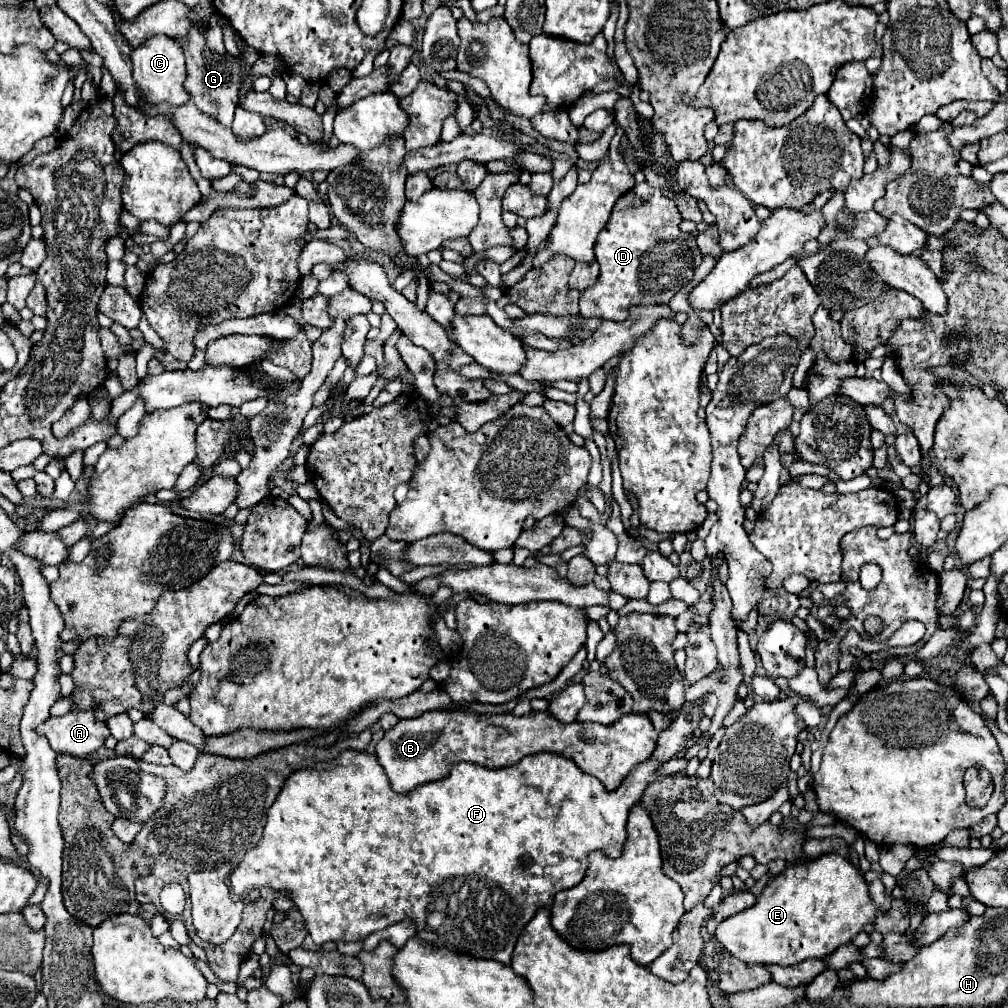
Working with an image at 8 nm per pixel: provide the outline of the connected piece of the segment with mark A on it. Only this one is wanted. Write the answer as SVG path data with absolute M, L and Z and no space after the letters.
M68 712L62 718L48 718L44 724L37 727L37 732L47 738L53 749L58 748L58 754L70 754L76 758L88 758L94 750L104 746L104 740L110 736L104 722L94 718L94 712Z

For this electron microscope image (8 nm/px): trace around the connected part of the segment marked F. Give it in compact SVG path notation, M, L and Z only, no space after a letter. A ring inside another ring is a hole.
M698 708L690 714L680 714L676 718L676 722L672 720L670 728L660 732L658 748L656 748L652 760L636 766L624 778L622 786L616 792L608 792L598 778L582 772L570 758L544 752L544 754L534 754L534 756L522 758L518 764L508 766L508 768L498 768L498 770L488 770L484 766L476 766L470 762L460 762L460 764L452 766L452 770L446 778L418 786L416 790L412 790L408 794L398 794L392 790L388 776L382 770L382 766L378 764L376 756L358 752L358 750L344 750L338 758L334 758L330 762L318 762L312 768L298 770L292 776L288 776L288 780L282 786L280 796L268 808L268 820L264 826L262 840L258 842L258 846L254 850L250 850L244 856L244 860L238 864L238 868L230 876L232 890L238 898L246 896L248 888L260 888L260 886L270 886L274 890L288 890L292 894L292 902L298 904L298 910L306 920L306 928L308 928L314 944L318 944L318 946L322 946L324 942L358 942L358 940L368 938L372 932L386 928L392 922L410 918L410 920L414 920L414 924L418 928L418 938L426 940L426 944L430 944L430 946L446 948L450 952L472 956L472 958L486 958L486 960L510 964L516 940L518 940L522 928L532 920L536 910L550 907L557 891L572 888L584 878L584 872L588 868L588 858L586 858L588 852L600 850L602 854L606 854L610 858L620 856L624 840L626 840L626 820L628 820L630 808L640 800L646 786L656 780L654 772L666 760L670 760L676 752L682 752L682 748L686 746L686 736L690 736L698 728L700 716L702 716L702 708Z

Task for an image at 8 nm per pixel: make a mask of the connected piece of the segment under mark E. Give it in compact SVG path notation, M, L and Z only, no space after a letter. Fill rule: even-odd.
M828 854L816 860L802 860L802 864L792 864L782 874L774 876L758 896L756 904L724 920L714 936L732 956L748 964L792 966L802 962L802 958L826 958L838 946L850 944L866 924L874 922L876 912L878 908L868 894L868 884L862 874L858 874L858 870L840 854Z

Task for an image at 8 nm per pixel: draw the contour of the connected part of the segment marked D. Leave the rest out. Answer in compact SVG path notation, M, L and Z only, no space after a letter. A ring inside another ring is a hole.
M644 182L622 194L612 210L608 224L598 234L594 252L600 264L600 276L598 282L580 296L580 316L620 322L628 318L628 308L636 304L668 304L670 298L694 278L694 272L702 262L696 236L680 232L680 212L674 200L666 198L660 190L648 188L650 186Z

